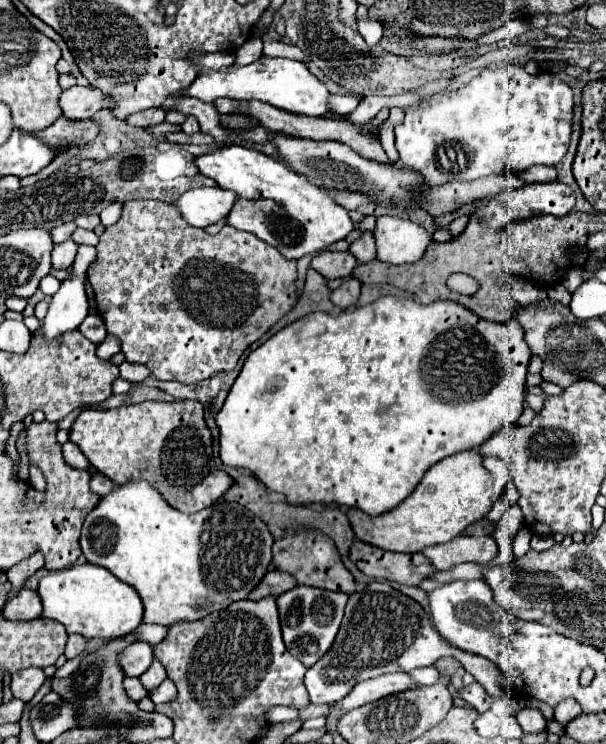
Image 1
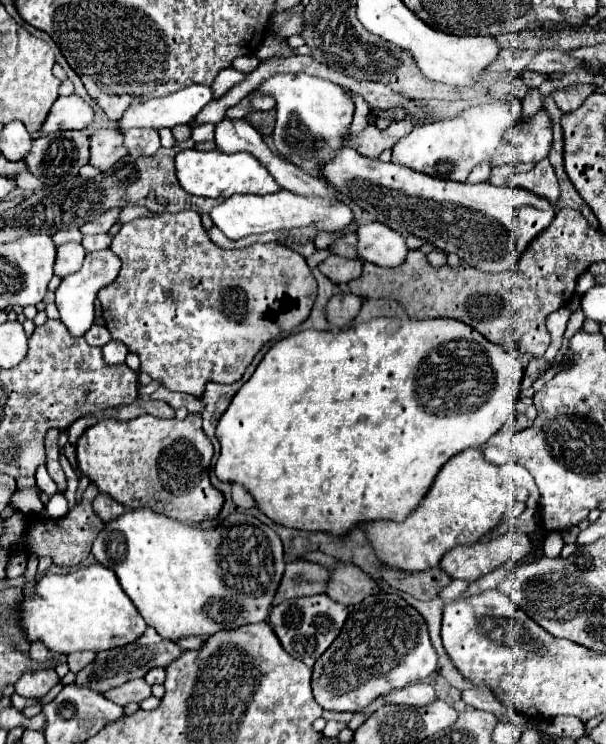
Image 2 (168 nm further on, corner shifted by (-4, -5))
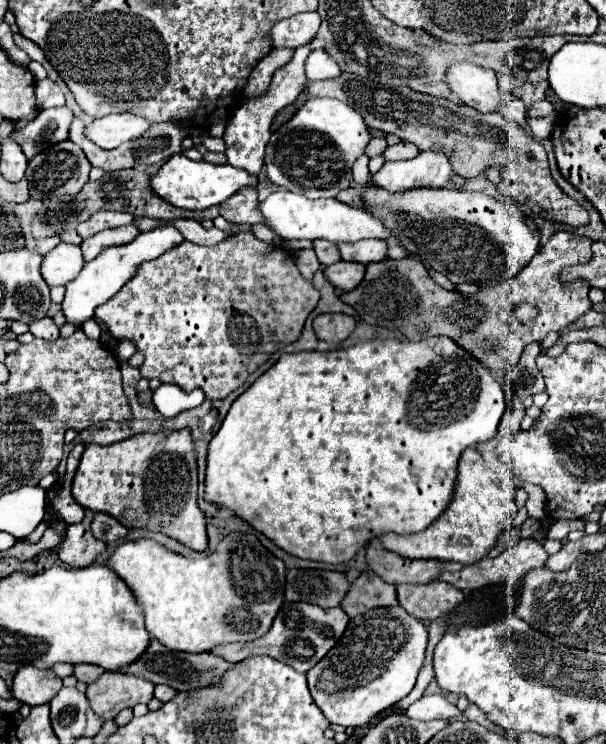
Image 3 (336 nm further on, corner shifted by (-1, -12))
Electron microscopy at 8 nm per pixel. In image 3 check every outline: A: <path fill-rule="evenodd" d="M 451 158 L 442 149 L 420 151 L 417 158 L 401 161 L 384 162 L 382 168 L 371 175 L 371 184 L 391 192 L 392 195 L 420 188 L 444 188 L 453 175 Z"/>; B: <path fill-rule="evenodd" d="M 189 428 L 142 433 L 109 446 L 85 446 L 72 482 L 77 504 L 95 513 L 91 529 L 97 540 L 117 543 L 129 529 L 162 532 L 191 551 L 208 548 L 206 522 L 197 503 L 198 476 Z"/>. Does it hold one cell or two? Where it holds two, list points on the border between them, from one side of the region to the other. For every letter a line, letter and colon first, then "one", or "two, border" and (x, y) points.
A: one
B: two, border (95, 513), (105, 512), (113, 516), (128, 529)

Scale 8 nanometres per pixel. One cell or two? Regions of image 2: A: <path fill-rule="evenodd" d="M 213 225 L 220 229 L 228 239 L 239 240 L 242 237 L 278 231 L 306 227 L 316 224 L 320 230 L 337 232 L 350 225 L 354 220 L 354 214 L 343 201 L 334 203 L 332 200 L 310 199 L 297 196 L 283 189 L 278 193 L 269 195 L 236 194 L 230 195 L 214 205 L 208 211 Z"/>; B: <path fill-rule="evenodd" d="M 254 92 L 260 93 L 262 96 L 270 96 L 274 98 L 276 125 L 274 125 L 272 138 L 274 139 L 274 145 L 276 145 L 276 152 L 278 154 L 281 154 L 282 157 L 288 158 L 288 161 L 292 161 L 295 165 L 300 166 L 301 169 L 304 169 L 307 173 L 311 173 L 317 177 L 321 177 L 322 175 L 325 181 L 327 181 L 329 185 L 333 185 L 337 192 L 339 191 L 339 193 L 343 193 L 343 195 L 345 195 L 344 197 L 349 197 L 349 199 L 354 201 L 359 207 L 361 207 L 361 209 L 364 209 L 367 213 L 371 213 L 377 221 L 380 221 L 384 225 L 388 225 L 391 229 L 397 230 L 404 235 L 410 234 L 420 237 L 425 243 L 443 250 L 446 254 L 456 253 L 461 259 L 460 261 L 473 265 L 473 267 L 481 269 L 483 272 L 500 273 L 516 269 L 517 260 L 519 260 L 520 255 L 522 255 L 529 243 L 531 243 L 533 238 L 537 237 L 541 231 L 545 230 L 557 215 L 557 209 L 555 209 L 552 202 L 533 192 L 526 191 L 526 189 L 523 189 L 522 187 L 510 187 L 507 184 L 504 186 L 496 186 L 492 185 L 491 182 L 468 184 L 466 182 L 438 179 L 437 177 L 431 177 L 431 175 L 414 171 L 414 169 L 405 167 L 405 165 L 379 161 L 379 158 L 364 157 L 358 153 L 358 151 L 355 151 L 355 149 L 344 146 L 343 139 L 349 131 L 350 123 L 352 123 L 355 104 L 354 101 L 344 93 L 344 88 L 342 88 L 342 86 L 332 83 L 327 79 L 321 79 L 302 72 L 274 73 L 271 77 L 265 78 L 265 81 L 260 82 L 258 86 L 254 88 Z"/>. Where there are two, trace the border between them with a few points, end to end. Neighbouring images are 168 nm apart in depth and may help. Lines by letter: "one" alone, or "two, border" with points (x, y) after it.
A: one
B: two, border (343, 146), (320, 167), (319, 172), (321, 174)

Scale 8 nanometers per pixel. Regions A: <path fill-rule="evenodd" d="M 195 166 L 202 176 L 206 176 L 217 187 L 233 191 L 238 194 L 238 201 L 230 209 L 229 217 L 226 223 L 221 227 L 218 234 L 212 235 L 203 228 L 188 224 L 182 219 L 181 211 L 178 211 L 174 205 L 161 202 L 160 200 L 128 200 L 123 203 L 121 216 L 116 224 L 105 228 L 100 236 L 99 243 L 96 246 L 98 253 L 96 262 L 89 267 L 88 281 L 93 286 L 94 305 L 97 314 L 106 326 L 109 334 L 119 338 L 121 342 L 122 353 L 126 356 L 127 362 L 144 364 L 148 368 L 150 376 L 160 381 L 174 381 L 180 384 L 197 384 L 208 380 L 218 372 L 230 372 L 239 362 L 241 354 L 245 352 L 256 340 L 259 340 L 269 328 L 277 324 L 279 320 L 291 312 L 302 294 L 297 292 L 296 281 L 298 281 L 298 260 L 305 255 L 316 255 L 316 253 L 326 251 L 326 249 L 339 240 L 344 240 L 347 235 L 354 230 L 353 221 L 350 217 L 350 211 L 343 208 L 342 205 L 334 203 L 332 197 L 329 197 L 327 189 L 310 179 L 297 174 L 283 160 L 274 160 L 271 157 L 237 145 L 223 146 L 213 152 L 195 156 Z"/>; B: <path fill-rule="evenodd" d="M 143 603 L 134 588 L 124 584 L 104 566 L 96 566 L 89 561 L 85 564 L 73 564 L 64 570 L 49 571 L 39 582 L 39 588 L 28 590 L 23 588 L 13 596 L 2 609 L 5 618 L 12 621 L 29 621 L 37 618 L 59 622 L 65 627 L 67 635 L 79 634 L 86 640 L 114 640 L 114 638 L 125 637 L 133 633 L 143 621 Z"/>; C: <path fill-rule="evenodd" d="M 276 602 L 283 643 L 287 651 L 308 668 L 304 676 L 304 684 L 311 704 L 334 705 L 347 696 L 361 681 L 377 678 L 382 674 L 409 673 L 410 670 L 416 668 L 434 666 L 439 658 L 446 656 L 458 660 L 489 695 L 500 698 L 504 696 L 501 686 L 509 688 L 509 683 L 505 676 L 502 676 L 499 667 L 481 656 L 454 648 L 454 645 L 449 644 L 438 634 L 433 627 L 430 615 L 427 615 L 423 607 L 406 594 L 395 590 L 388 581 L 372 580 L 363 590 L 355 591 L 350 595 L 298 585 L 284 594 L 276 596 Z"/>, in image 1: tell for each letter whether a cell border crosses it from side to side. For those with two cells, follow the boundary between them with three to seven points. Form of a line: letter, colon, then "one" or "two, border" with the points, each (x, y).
A: two, border (226, 223), (253, 233), (272, 245), (285, 258), (297, 260)
B: two, border (35, 591), (40, 599), (40, 617)
C: two, border (349, 595), (331, 645), (308, 668)

